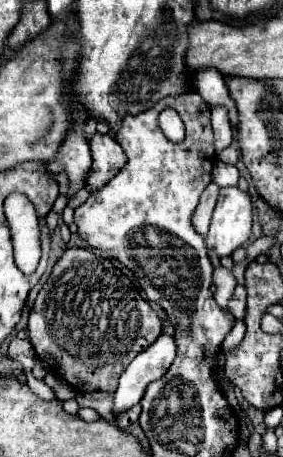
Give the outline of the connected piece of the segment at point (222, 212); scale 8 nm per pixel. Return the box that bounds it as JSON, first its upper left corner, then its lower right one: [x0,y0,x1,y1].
[204,186,252,258]

